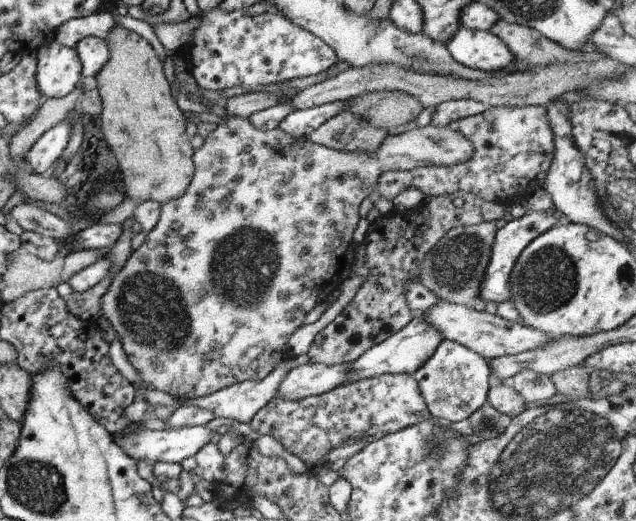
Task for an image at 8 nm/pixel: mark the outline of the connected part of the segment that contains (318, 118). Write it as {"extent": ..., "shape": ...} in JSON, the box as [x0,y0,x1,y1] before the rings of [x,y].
{"extent":[279,101,346,138],"shape":[[[336,101],[310,109],[293,111],[280,122],[279,128],[290,134],[293,138],[308,138],[309,135],[316,128],[324,124],[326,120],[345,111],[346,101]]]}

